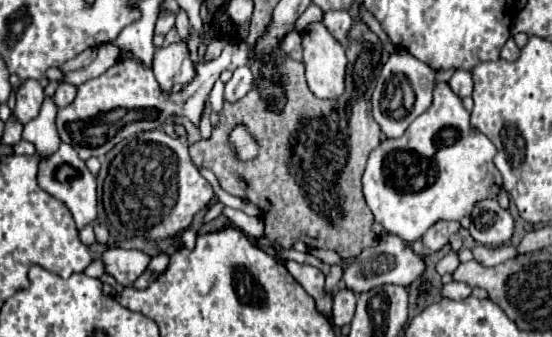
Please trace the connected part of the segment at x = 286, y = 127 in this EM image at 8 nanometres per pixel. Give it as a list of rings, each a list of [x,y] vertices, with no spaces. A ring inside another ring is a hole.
[[[350,40],[350,46],[346,48],[346,58],[348,58],[346,92],[342,94],[342,98],[338,100],[316,98],[306,86],[304,66],[292,58],[284,58],[280,74],[288,78],[288,102],[282,114],[266,112],[262,98],[252,88],[242,100],[234,104],[224,102],[220,114],[222,116],[220,126],[214,128],[210,140],[198,140],[196,144],[190,146],[190,156],[196,166],[210,168],[226,192],[234,196],[246,196],[262,210],[264,228],[266,228],[264,236],[268,240],[278,242],[282,248],[292,248],[296,240],[302,240],[310,248],[334,250],[344,260],[354,258],[364,248],[378,244],[378,236],[372,232],[374,216],[370,214],[370,208],[366,206],[362,194],[362,174],[366,168],[368,154],[382,140],[380,126],[372,118],[370,94],[374,92],[378,68],[382,68],[384,62],[384,48],[378,42],[372,44],[366,40]],[[240,124],[246,126],[246,130],[250,130],[254,138],[258,138],[258,158],[252,158],[250,162],[238,162],[238,158],[234,158],[234,150],[230,150],[228,142],[230,130],[234,130],[234,126]]]

